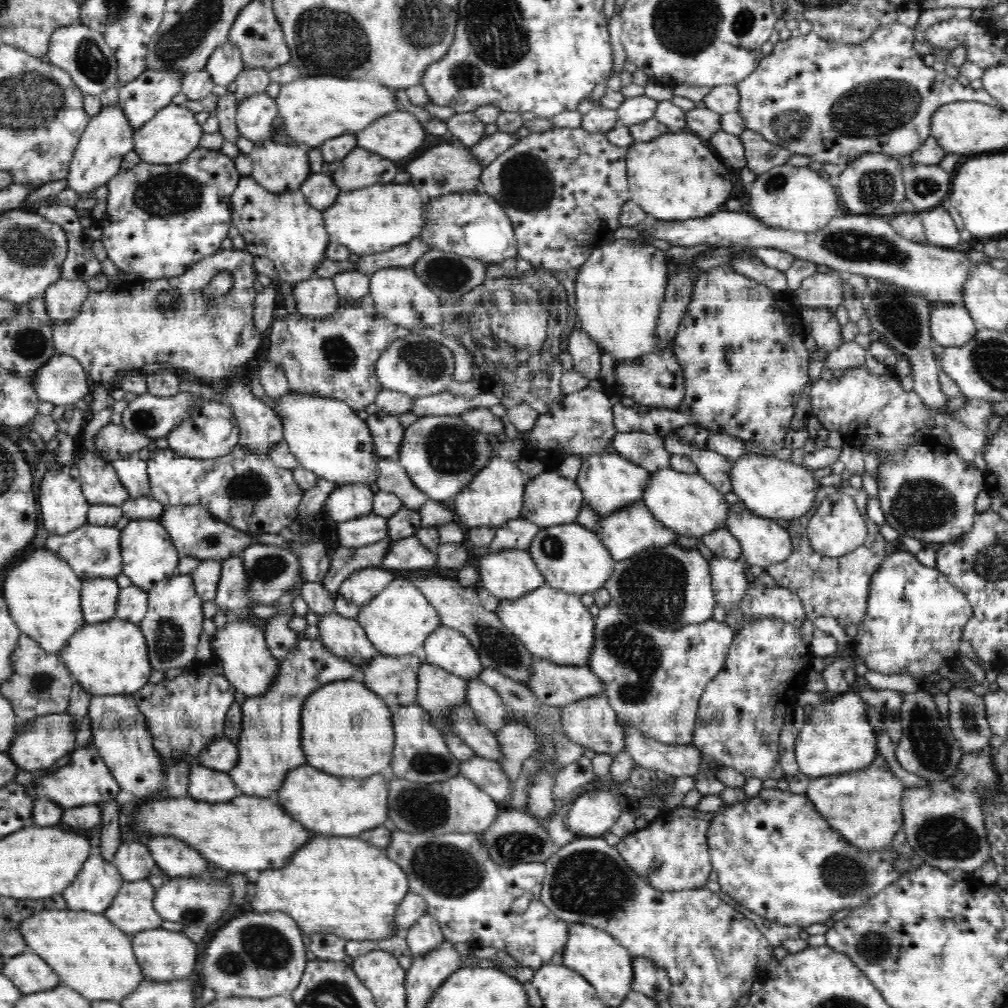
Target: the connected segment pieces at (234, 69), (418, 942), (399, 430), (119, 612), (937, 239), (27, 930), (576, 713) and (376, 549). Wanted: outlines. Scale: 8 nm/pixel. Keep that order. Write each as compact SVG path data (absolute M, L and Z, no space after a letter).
M230 40L208 58L206 66L205 69L212 77L218 90L224 90L245 68L241 62L240 50L234 47Z
M422 914L404 934L415 957L428 955L444 943L443 930L431 914Z
M379 411L368 417L368 429L371 430L372 441L380 458L396 458L403 446L405 429L396 415Z
M132 585L120 589L116 604L116 619L124 619L131 623L139 623L148 610L148 593L139 586Z
M942 206L918 212L924 225L927 243L936 246L956 246L960 242L960 229L956 227L947 209Z
M44 909L22 924L30 952L40 955L61 978L62 984L88 1001L120 1003L139 988L144 975L132 949L132 934L119 930L103 914L70 909Z
M604 694L602 696L588 696L561 708L562 728L566 737L572 742L584 746L590 754L602 753L617 755L621 750L625 750L624 731L618 719L615 710L611 707L611 702Z
M386 537L358 548L346 546L336 548L334 554L330 556L329 570L321 581L322 586L330 595L336 596L341 584L351 576L352 572L370 568L370 566L381 567L382 560L388 554L392 542L390 537Z

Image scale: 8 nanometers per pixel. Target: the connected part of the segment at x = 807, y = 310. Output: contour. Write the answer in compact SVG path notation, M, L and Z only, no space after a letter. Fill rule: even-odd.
M804 307L801 319L807 323L807 329L814 337L820 352L830 354L843 343L843 327L830 309Z

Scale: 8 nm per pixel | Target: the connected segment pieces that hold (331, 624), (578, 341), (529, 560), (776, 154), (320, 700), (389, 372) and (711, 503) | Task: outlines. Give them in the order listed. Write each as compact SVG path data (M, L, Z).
M335 609L324 616L318 618L319 641L334 655L339 656L348 663L358 665L358 667L366 667L372 662L372 658L376 656L376 647L374 643L366 636L364 628L359 625L357 619L342 617L336 613Z
M581 328L572 330L568 336L567 352L572 355L573 369L584 379L600 380L602 350Z
M502 550L479 560L482 586L502 600L516 600L546 583L528 550Z
M749 128L738 137L744 145L747 167L756 175L782 166L788 162L788 158L792 158L792 151L768 142L759 132Z
M360 678L334 681L312 692L304 702L301 722L305 762L322 772L364 778L382 772L392 762L395 746L392 708Z
M410 332L405 338L397 338L391 346L384 348L376 362L375 373L384 389L404 392L413 399L436 395L446 391L454 379L454 357L452 351L439 341Z
M664 468L664 470L650 472L650 476L650 484L648 484L647 490L644 492L642 502L652 511L653 516L655 516L657 520L660 520L664 526L670 528L674 533L700 540L704 535L710 535L721 529L727 529L731 508L724 499L725 494L718 491L716 487L713 487L700 472L683 473L676 472L672 468Z

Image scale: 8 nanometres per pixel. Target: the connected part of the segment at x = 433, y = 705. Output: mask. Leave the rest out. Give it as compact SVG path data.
M428 663L421 665L417 679L415 702L429 714L436 728L451 730L448 714L467 703L467 679Z

